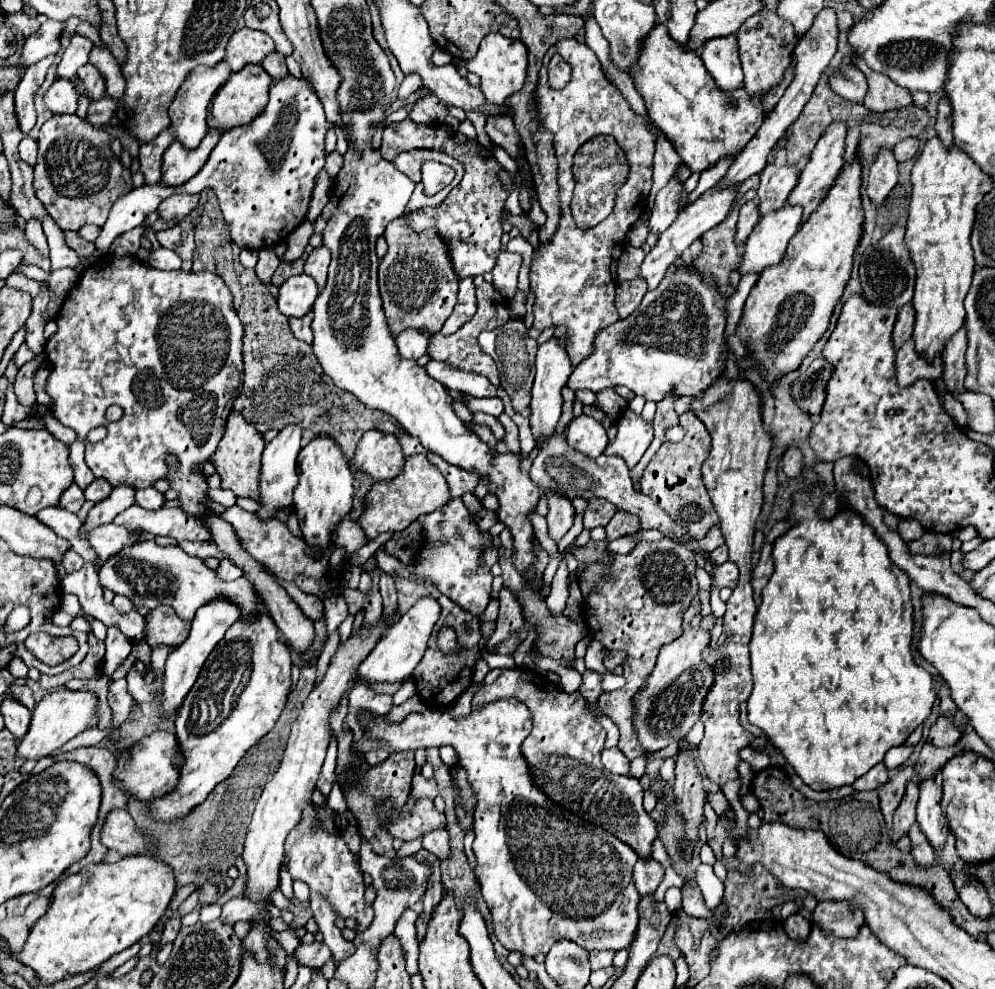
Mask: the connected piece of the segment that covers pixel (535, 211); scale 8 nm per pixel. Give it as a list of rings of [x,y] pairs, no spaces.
[[[536,195],[532,197],[532,209],[527,216],[538,228],[543,227],[546,222],[546,215],[542,211]]]

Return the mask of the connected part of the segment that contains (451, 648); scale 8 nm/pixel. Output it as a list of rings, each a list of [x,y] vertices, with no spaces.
[[[443,627],[437,637],[438,647],[446,654],[454,653],[458,649],[457,637],[454,629]]]

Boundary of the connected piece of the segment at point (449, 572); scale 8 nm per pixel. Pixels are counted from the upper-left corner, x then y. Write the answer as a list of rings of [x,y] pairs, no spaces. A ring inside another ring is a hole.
[[[450,499],[450,503],[446,503],[444,507],[440,507],[430,515],[420,517],[418,521],[422,521],[424,525],[426,545],[418,561],[412,565],[412,569],[424,577],[430,577],[432,583],[438,587],[438,591],[450,597],[462,609],[474,615],[482,615],[482,611],[490,603],[490,585],[492,585],[490,571],[480,565],[482,549],[490,547],[488,533],[478,531],[462,499]]]

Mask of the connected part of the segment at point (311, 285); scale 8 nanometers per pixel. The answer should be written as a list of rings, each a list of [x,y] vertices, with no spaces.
[[[306,273],[294,275],[282,283],[278,293],[278,309],[286,317],[304,317],[318,297],[318,287]]]

